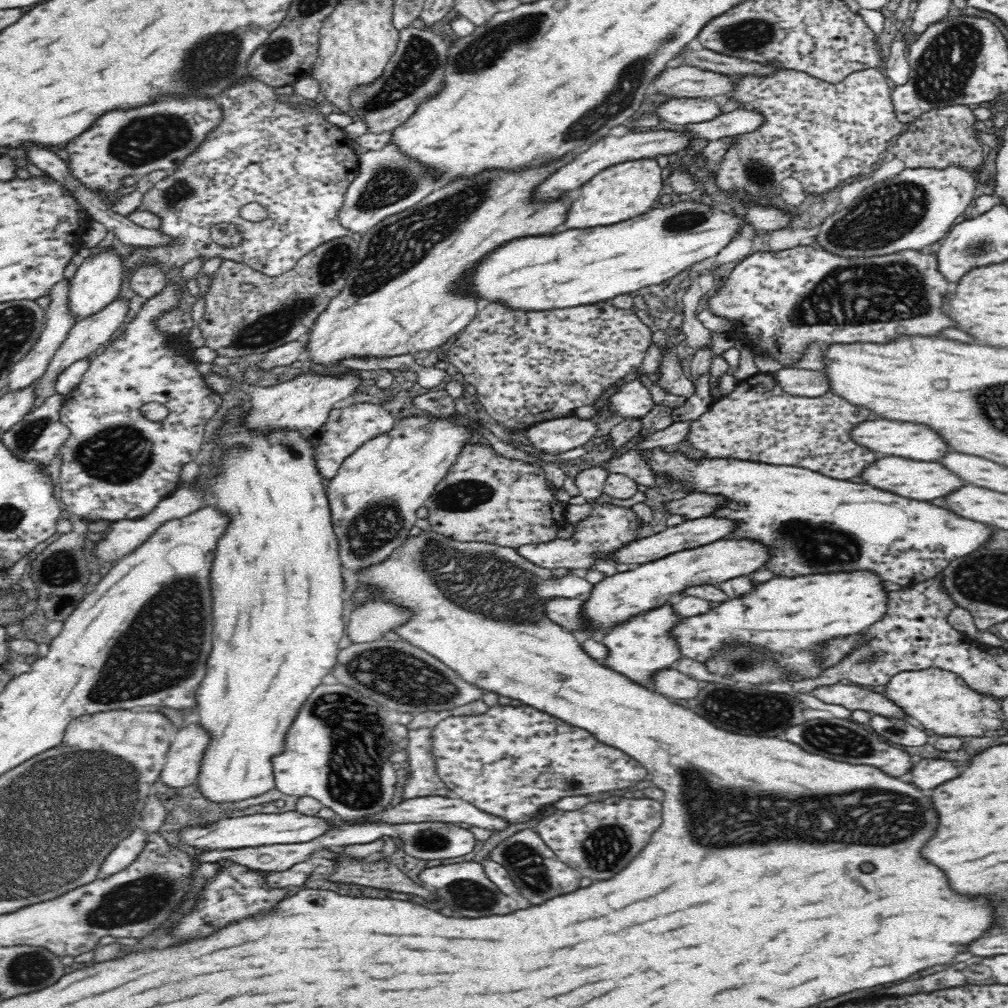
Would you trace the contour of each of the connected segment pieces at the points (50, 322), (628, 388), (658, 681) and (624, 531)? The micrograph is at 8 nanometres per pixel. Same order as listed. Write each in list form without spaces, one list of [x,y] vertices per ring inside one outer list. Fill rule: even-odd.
[[[64,277],[47,292],[48,298],[50,298],[50,304],[48,304],[48,308],[45,310],[45,327],[42,329],[34,347],[12,368],[8,382],[10,390],[24,388],[40,379],[48,370],[48,364],[52,362],[56,351],[62,347],[62,344],[68,338],[68,334],[70,334],[72,328],[75,327],[76,322],[79,321],[80,318],[78,318],[78,315],[71,309],[70,288],[71,280]]]
[[[636,377],[624,385],[616,384],[614,391],[606,398],[609,414],[641,418],[646,416],[655,405],[652,393]]]
[[[673,666],[658,669],[651,675],[652,688],[668,698],[694,698],[698,694],[698,681]]]
[[[596,501],[591,504],[590,512],[582,520],[574,523],[574,534],[570,538],[556,537],[548,543],[526,544],[517,549],[517,552],[527,560],[548,570],[576,571],[582,569],[587,572],[599,561],[614,562],[613,559],[619,550],[629,546],[632,541],[640,539],[647,526],[631,507],[624,507],[612,501],[609,503]]]

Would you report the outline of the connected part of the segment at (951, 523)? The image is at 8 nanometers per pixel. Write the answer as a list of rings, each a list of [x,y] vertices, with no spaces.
[[[664,448],[646,450],[646,455],[656,474],[667,474],[674,480],[679,480],[684,484],[684,488],[689,488],[688,492],[706,491],[730,497],[730,504],[726,508],[720,508],[710,515],[742,521],[742,524],[725,538],[752,537],[764,540],[766,545],[776,548],[776,556],[770,560],[766,568],[773,572],[778,570],[779,577],[871,569],[879,573],[884,581],[910,587],[937,577],[954,560],[980,550],[984,544],[992,540],[992,534],[996,534],[996,527],[991,524],[968,520],[952,512],[952,509],[936,506],[932,502],[908,500],[904,496],[878,490],[866,482],[838,480],[807,468],[774,467],[742,459],[691,460],[682,452]]]

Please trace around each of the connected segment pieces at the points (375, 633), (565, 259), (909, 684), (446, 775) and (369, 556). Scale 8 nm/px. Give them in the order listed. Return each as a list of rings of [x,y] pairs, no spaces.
[[[366,604],[358,610],[352,609],[352,624],[350,624],[350,636],[354,643],[365,643],[384,638],[386,632],[390,632],[396,624],[404,622],[404,612],[394,610],[388,604]]]
[[[677,202],[668,208],[654,208],[645,214],[610,226],[586,228],[584,232],[566,232],[546,235],[546,238],[526,238],[514,240],[492,252],[476,268],[471,279],[471,290],[483,298],[483,302],[500,299],[514,308],[537,310],[549,308],[568,308],[583,304],[594,304],[613,299],[620,294],[634,295],[634,290],[644,290],[651,284],[658,284],[674,278],[676,274],[688,270],[694,264],[700,264],[708,258],[714,258],[735,239],[744,228],[751,228],[754,236],[788,228],[794,222],[794,214],[778,206],[760,206],[748,202],[744,214],[738,216],[736,210],[724,212],[706,206],[704,202]]]
[[[941,668],[899,672],[883,692],[886,697],[904,707],[904,711],[913,718],[913,723],[920,721],[926,730],[932,730],[938,735],[986,736],[986,732],[1004,728],[1002,722],[1006,722],[1000,697],[978,692],[959,674]]]
[[[498,704],[498,706],[490,706],[490,710],[487,710],[486,714],[482,714],[482,716],[450,716],[450,718],[441,720],[440,724],[432,730],[431,743],[436,772],[450,790],[457,793],[460,799],[472,803],[486,812],[503,816],[505,820],[510,820],[513,824],[526,823],[532,820],[532,818],[538,817],[542,809],[553,805],[565,796],[588,795],[595,792],[608,792],[609,790],[620,790],[623,788],[633,789],[634,784],[638,784],[638,782],[642,782],[646,778],[646,768],[624,751],[601,743],[593,734],[582,730],[582,728],[572,728],[572,726],[568,726],[568,724],[564,724],[564,722],[560,722],[560,720],[544,714],[544,712],[528,708],[528,706],[514,708],[514,706],[500,706]]]
[[[432,413],[397,414],[394,426],[381,435],[362,443],[350,456],[343,460],[337,473],[327,482],[327,495],[332,509],[332,521],[339,542],[340,558],[346,568],[362,568],[374,562],[388,558],[410,534],[410,528],[418,519],[416,510],[436,490],[436,486],[446,478],[450,467],[459,458],[464,446],[470,442],[474,434],[480,430],[480,421],[472,420],[472,424],[462,424],[452,415],[438,416]]]

